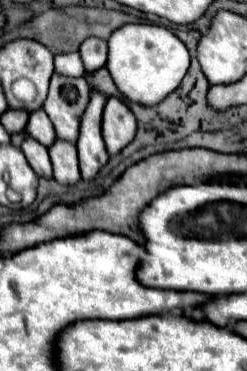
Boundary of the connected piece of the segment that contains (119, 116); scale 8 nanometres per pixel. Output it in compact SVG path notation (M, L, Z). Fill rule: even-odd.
M111 96L103 112L103 138L109 156L119 154L135 138L135 128L135 116L129 106L121 98Z

